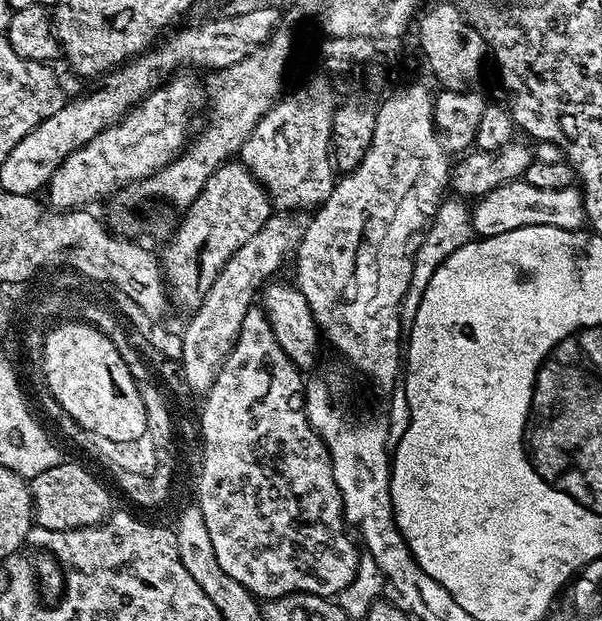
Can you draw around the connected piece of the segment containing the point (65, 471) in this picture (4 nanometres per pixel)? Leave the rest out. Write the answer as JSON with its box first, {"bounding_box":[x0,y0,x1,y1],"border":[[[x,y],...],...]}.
{"bounding_box":[30,461,112,530],"border":[[[60,461],[57,467],[39,472],[30,480],[34,524],[45,530],[79,529],[106,520],[112,508],[104,485],[83,466]]]}

